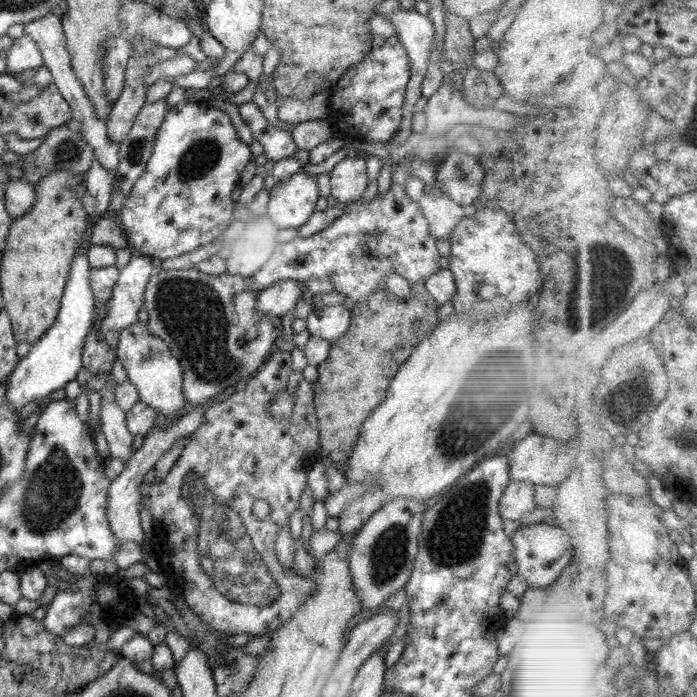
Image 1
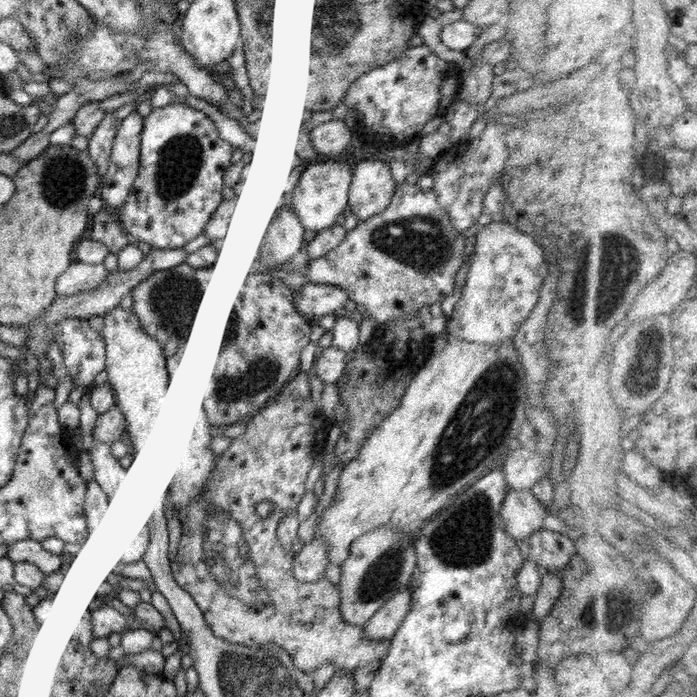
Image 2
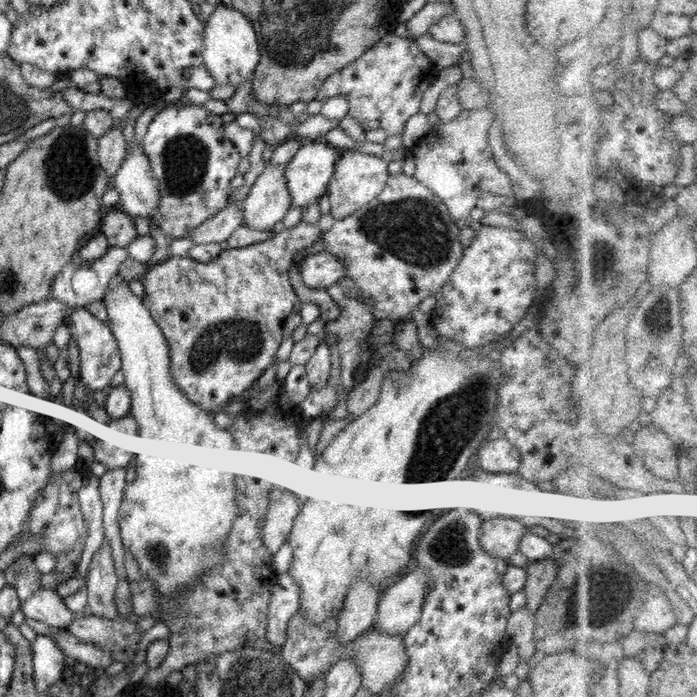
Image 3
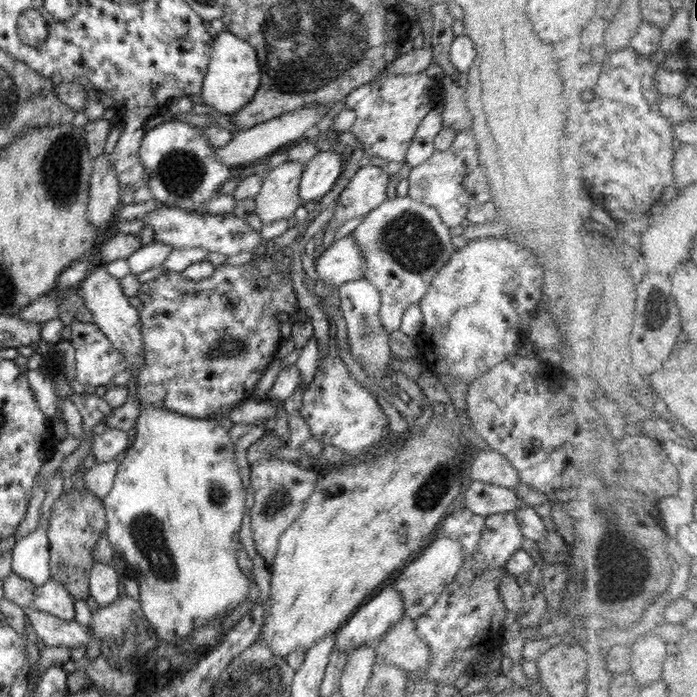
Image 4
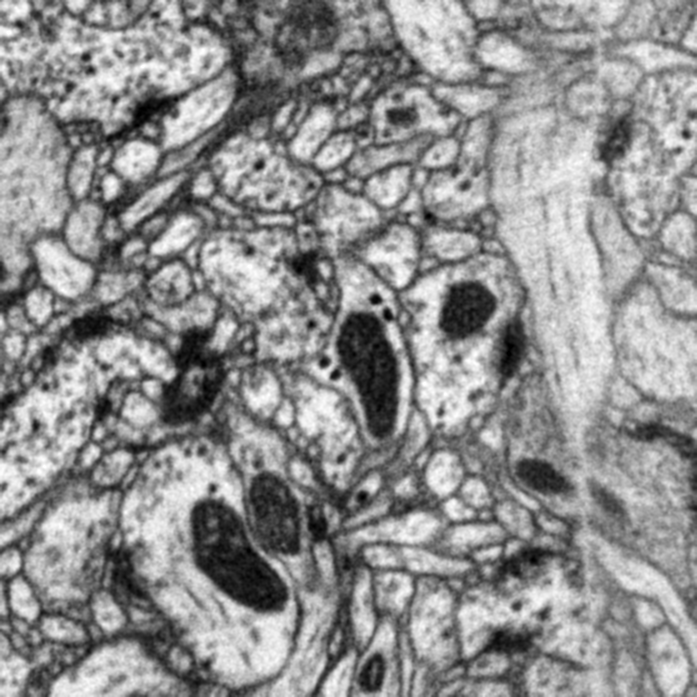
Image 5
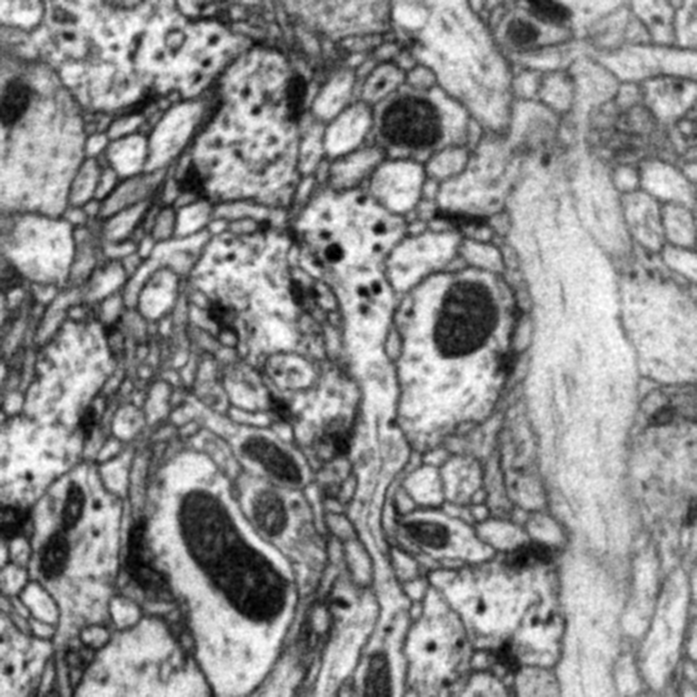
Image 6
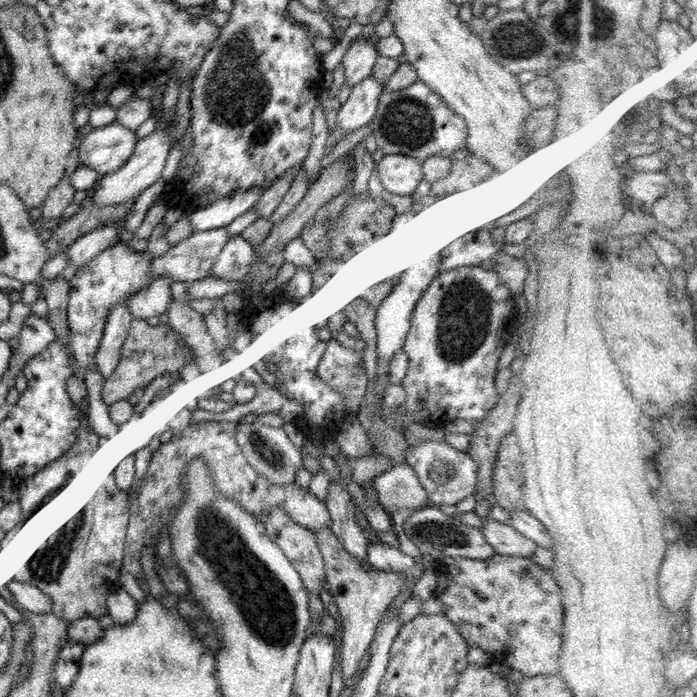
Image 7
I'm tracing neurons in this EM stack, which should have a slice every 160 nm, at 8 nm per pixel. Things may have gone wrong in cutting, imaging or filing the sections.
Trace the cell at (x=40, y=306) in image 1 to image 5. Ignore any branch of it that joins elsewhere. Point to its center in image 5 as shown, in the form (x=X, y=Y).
(x=11, y=189)

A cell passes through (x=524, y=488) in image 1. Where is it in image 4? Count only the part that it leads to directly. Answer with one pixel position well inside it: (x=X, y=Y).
(x=502, y=537)

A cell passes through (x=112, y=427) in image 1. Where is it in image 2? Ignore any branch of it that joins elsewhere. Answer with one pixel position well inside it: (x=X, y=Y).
(x=245, y=689)

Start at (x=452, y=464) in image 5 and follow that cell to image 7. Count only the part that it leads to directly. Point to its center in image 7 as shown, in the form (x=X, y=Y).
(x=400, y=488)

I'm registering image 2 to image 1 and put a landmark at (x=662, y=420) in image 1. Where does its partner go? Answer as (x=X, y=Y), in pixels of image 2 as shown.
(x=659, y=416)

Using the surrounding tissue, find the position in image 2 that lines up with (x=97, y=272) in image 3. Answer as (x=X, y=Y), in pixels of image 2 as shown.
(x=88, y=278)

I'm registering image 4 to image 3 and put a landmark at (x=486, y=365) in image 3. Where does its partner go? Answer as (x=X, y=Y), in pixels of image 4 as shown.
(x=486, y=378)

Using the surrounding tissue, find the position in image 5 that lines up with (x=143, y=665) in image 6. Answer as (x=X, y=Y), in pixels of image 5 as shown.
(x=133, y=672)

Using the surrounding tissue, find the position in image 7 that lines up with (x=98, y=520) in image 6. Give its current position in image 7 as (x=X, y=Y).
(x=105, y=514)

